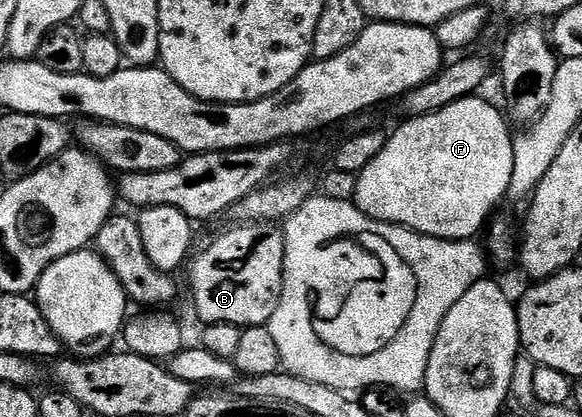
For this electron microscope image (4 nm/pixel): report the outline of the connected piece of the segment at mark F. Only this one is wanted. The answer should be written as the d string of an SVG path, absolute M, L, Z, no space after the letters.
M471 94L463 98L463 100L457 100L448 106L444 106L438 112L433 112L427 116L403 119L401 121L402 125L394 133L391 131L387 135L384 150L380 150L380 154L376 154L376 158L372 158L372 162L368 162L368 166L364 166L364 170L357 173L358 181L354 191L353 204L363 214L372 217L374 220L379 220L385 224L396 224L400 228L411 228L413 232L419 232L422 236L435 236L441 240L474 240L477 237L477 232L482 227L482 231L487 227L488 221L491 219L489 216L493 214L494 207L507 199L509 183L513 174L513 146L515 139L512 133L510 134L511 125L508 123L507 117L499 109L498 113L488 101L477 100L478 98L477 95Z

